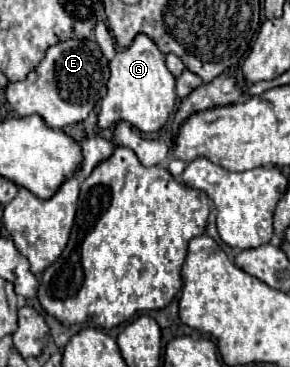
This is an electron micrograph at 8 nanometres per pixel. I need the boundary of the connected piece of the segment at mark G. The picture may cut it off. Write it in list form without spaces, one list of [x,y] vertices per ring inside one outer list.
[[[139,34],[129,48],[117,50],[115,58],[109,62],[109,74],[111,76],[107,80],[107,94],[101,100],[97,118],[99,128],[107,130],[123,120],[145,134],[159,132],[175,110],[177,96],[175,76],[167,70],[165,56],[161,54],[161,50],[157,50],[157,44],[149,36]]]

